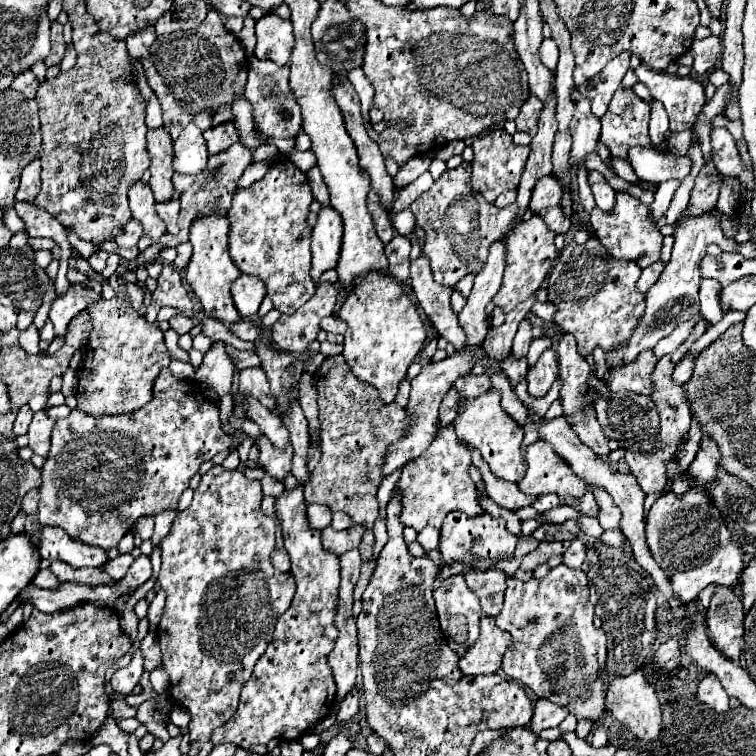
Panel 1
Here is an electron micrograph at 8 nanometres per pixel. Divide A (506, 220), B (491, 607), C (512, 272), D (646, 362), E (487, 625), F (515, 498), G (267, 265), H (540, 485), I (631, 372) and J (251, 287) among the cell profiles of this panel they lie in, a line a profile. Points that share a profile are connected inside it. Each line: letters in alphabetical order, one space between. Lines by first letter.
A
B
C
D I
E
F
G
H
J

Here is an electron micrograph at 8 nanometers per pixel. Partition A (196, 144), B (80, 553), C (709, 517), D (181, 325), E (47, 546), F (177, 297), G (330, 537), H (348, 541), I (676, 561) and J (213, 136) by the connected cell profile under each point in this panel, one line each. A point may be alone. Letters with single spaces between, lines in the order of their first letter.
A
B E
C I
D
F
G H
J

